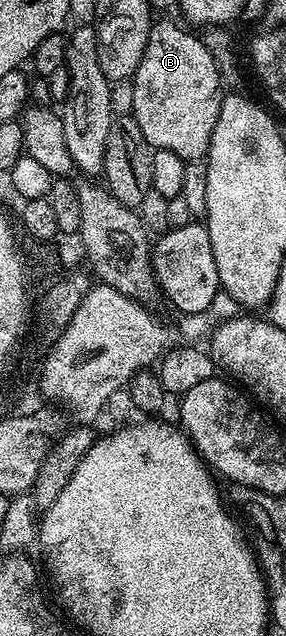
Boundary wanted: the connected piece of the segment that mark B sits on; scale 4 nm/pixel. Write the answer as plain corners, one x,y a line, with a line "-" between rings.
155,21
132,81
135,88
132,117
140,124
144,140
155,150
176,152
185,162
205,159
220,116
224,87
213,52
203,39
181,30
174,22

